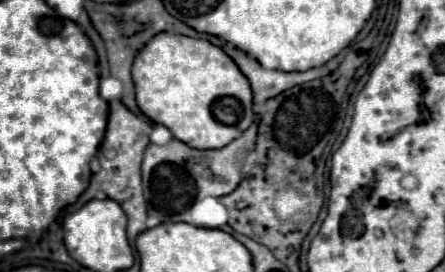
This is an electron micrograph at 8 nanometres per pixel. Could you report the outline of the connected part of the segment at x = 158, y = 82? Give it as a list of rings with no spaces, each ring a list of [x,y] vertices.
[[[161,32],[145,44],[145,48],[135,56],[133,62],[133,82],[135,96],[141,112],[155,124],[163,124],[171,134],[193,146],[193,148],[223,148],[235,138],[239,138],[253,122],[253,94],[249,80],[237,70],[237,64],[217,46],[207,40],[197,40],[181,34]]]

